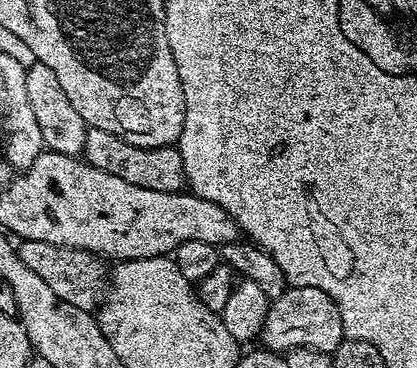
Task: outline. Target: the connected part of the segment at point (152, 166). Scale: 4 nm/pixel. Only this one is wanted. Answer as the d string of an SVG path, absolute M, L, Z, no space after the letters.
M87 128L81 156L92 167L100 167L100 171L108 171L108 175L124 179L124 183L133 183L136 187L148 187L148 191L177 193L183 188L186 180L180 151L174 145L141 149L132 143L124 143L124 139L116 135L108 135L108 131Z

